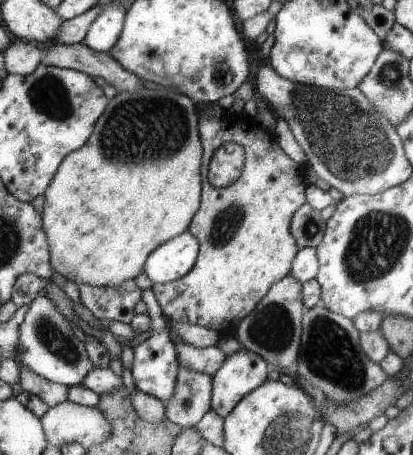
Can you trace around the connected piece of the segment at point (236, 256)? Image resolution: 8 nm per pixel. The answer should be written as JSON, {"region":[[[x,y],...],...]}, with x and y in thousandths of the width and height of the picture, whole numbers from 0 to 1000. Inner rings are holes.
{"region":[[[547,251],[533,259],[479,257],[479,292],[492,319],[487,343],[492,413],[484,420],[484,451],[453,508],[484,532],[482,560],[472,587],[426,615],[370,624],[375,648],[395,697],[441,712],[472,712],[530,736],[564,736],[571,714],[613,684],[613,675],[637,657],[649,635],[676,618],[700,593],[719,556],[712,521],[697,505],[705,470],[738,446],[738,402],[724,360],[709,358],[661,310],[661,292],[632,277],[617,259],[584,255],[559,259]],[[571,314],[591,327],[591,363],[581,389],[550,413],[518,413],[501,400],[504,358],[513,336],[535,316]]]}

